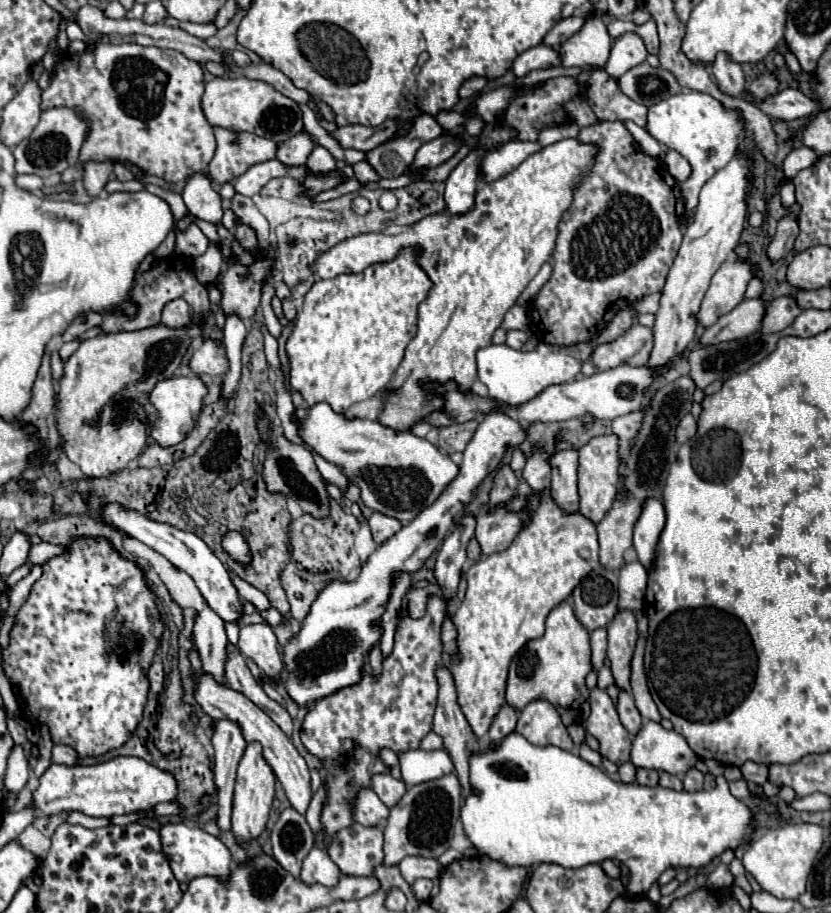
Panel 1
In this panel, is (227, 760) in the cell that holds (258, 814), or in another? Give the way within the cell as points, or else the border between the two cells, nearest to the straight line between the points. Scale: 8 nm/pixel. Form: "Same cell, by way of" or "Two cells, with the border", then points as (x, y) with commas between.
Two cells, with the border (231, 831), (233, 793), (235, 790), (235, 781), (237, 778), (237, 767), (240, 763), (240, 760), (242, 759), (242, 756), (244, 755), (247, 744)

